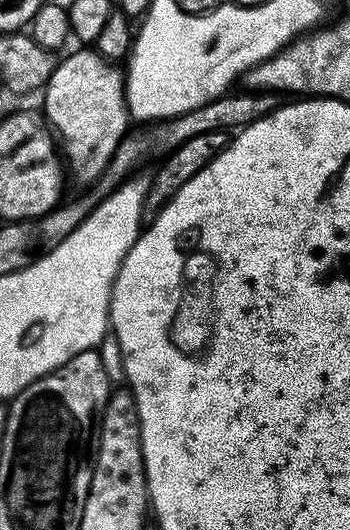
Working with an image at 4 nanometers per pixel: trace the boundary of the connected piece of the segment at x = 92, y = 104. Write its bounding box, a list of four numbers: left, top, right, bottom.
[44,48,130,180]

